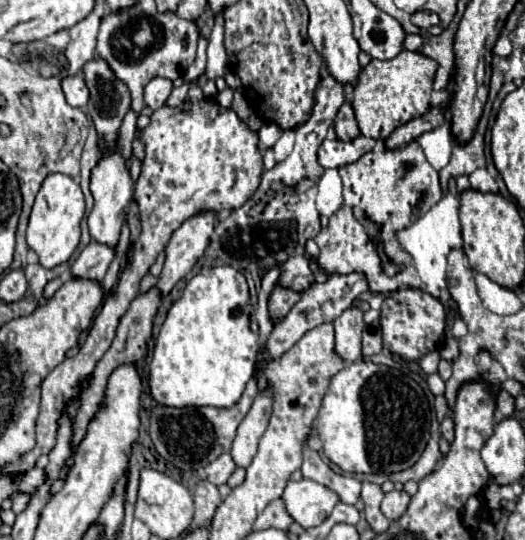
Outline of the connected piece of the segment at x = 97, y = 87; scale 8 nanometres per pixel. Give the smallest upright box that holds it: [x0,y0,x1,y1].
[85,59,129,147]

